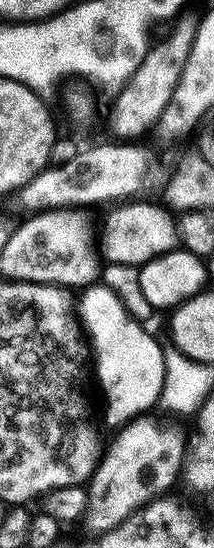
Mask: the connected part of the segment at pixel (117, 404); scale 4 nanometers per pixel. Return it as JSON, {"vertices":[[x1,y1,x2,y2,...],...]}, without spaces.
{"vertices":[[90,285,80,295,79,318,91,340,95,379,105,390,105,419,117,429,158,406,165,376,165,352,162,344,157,344,156,337,141,328,144,326,126,311,111,289]]}

